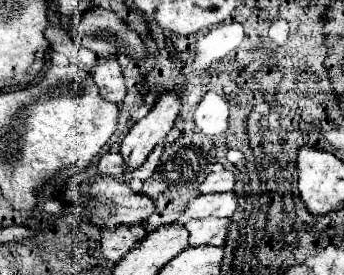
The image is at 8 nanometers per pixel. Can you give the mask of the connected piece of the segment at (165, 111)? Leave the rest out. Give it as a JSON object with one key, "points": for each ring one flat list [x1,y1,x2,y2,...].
{"points":[[166,90,158,98,154,108,130,128,120,146,120,154,124,156,128,166,126,172,140,168,148,154,154,150,154,146,164,142,166,134,176,122,176,116,180,114,180,108,180,90]]}

